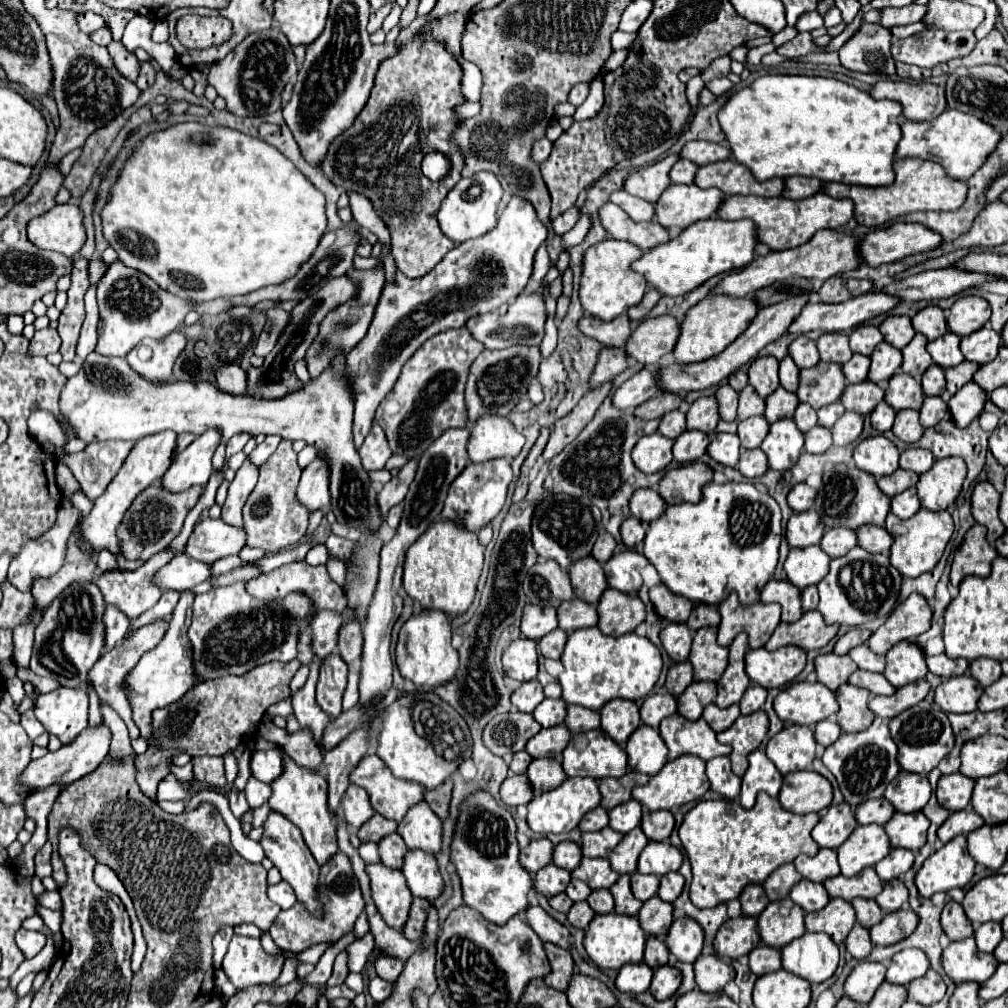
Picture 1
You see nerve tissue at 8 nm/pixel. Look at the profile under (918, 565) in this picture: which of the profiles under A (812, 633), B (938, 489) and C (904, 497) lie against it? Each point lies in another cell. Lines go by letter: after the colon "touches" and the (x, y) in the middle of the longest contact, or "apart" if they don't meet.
A: apart
B: touches (932, 509)
C: touches (904, 518)

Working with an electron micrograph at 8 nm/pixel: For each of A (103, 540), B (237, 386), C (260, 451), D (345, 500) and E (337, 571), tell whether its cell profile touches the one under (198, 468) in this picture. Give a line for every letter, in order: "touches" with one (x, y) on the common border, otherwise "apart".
A: touches (167, 468)
B: apart
C: apart
D: touches (217, 444)
E: apart

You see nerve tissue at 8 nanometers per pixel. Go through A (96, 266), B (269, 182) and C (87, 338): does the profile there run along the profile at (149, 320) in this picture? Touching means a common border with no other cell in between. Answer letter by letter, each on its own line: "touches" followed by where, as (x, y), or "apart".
A: touches (102, 275)
B: touches (158, 285)
C: touches (98, 318)

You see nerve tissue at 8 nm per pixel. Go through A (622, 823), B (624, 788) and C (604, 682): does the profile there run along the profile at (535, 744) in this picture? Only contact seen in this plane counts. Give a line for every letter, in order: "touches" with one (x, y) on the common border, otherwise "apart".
A: apart
B: apart
C: apart

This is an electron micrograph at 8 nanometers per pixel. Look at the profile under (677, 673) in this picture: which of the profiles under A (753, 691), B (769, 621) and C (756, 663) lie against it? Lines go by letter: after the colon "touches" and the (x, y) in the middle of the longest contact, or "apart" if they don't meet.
A: apart
B: apart
C: apart

